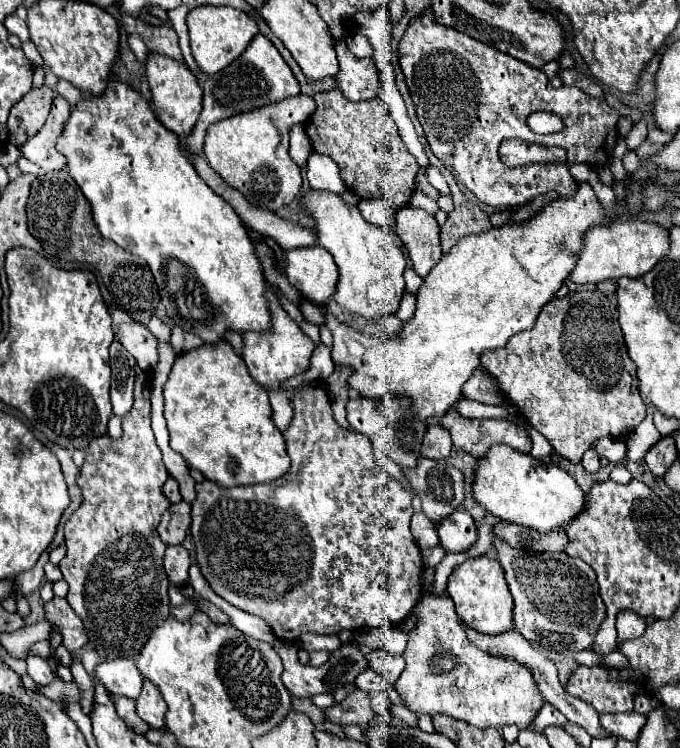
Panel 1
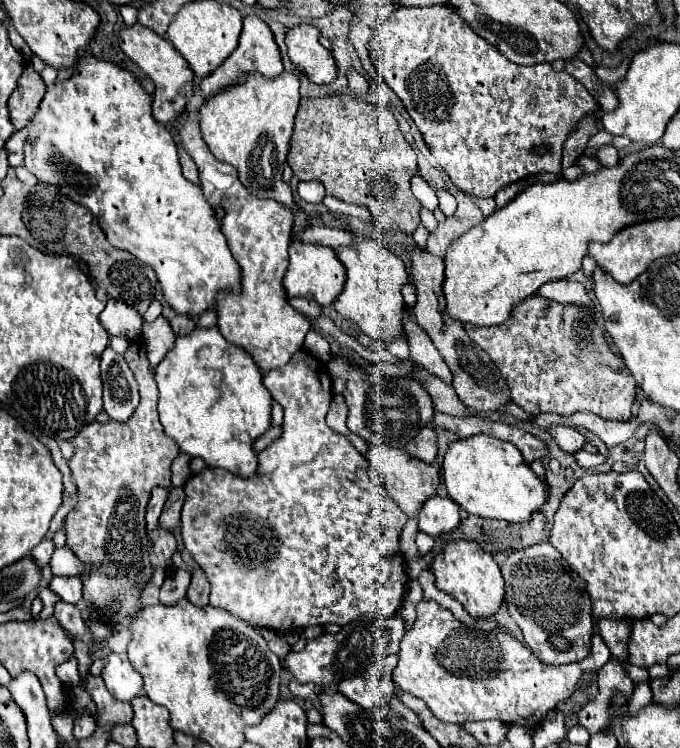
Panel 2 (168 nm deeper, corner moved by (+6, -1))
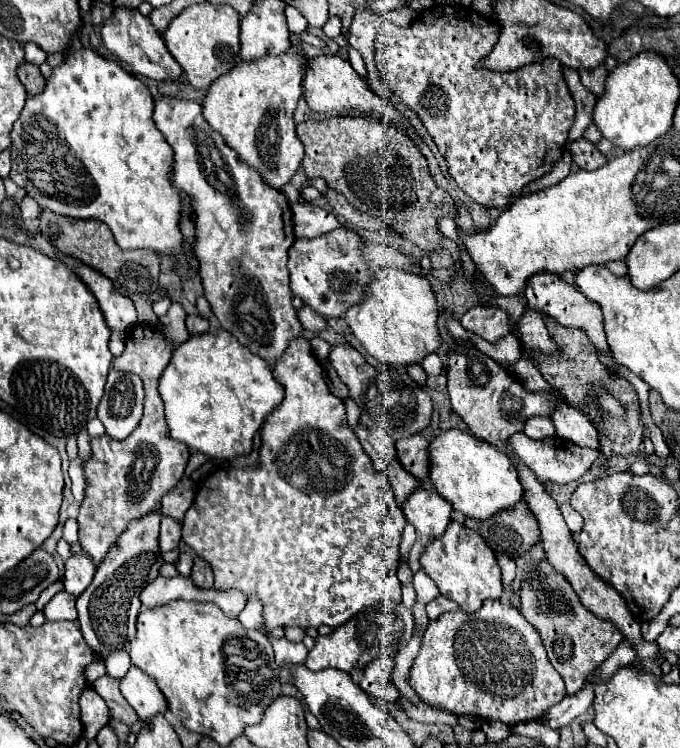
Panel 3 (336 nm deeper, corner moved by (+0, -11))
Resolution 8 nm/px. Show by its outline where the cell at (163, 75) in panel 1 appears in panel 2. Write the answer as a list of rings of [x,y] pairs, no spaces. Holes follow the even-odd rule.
[[[139,22],[133,26],[123,26],[119,30],[119,46],[121,50],[155,82],[155,96],[153,96],[153,116],[157,122],[169,126],[177,114],[181,114],[193,94],[193,72],[189,64],[173,50],[173,44],[167,38],[161,38],[157,32],[141,26]]]

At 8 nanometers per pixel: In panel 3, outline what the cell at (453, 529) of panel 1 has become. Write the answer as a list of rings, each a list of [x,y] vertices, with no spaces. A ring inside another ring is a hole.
[[[419,488],[419,492],[411,494],[411,500],[403,506],[407,522],[415,526],[415,530],[427,538],[439,538],[447,526],[451,524],[453,506],[439,498],[437,492]]]

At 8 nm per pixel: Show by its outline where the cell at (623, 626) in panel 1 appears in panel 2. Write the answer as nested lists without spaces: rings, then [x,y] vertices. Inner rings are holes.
[[[423,599],[417,604],[417,620],[413,628],[405,632],[401,640],[393,682],[401,690],[421,698],[443,722],[461,724],[493,718],[533,730],[547,712],[555,710],[559,702],[575,692],[583,672],[599,670],[609,658],[607,644],[595,634],[591,652],[585,660],[569,666],[549,666],[507,628],[491,632],[469,630],[449,610]]]

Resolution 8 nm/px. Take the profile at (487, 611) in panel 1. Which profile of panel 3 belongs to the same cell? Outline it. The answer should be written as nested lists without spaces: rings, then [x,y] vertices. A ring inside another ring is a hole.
[[[455,520],[453,524],[449,524],[441,538],[435,538],[433,542],[427,544],[421,556],[421,568],[433,578],[443,596],[455,600],[459,608],[469,614],[477,612],[485,600],[503,598],[501,568],[497,564],[495,554],[491,552],[491,548],[487,548],[485,540],[477,532],[465,528]]]

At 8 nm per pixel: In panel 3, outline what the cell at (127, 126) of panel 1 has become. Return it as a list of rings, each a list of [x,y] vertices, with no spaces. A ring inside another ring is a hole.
[[[89,48],[73,50],[65,62],[53,70],[45,90],[37,96],[27,96],[27,104],[11,134],[11,178],[31,194],[41,208],[71,218],[101,220],[111,228],[121,250],[153,250],[159,258],[171,260],[177,276],[191,280],[191,272],[197,272],[197,258],[193,246],[185,246],[185,236],[179,228],[183,198],[171,182],[173,150],[155,128],[153,96],[139,78]]]

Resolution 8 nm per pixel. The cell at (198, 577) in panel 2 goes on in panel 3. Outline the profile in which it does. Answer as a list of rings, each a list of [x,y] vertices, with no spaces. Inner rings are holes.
[[[195,558],[191,580],[193,580],[193,584],[195,584],[197,588],[201,588],[201,590],[211,590],[211,588],[213,588],[213,572],[211,572],[211,566],[207,566],[205,560]]]

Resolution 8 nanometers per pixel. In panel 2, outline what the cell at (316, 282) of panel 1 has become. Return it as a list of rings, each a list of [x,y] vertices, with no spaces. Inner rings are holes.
[[[297,240],[289,244],[289,268],[283,278],[283,286],[289,298],[305,296],[315,300],[319,306],[329,306],[343,290],[343,284],[345,284],[345,268],[341,266],[341,260],[337,258],[337,252],[333,248],[319,244],[305,244]]]

